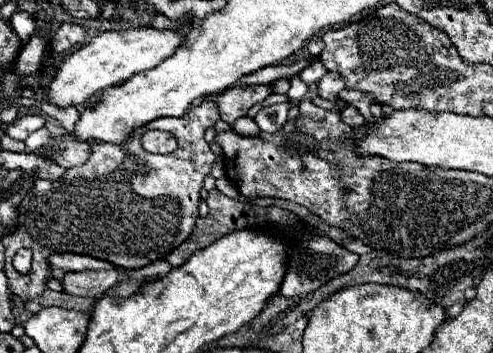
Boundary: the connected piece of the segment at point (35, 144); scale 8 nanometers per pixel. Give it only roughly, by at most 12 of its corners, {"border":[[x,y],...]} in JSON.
{"border":[[46,127],[34,131],[26,139],[28,151],[46,145],[50,131]]}

